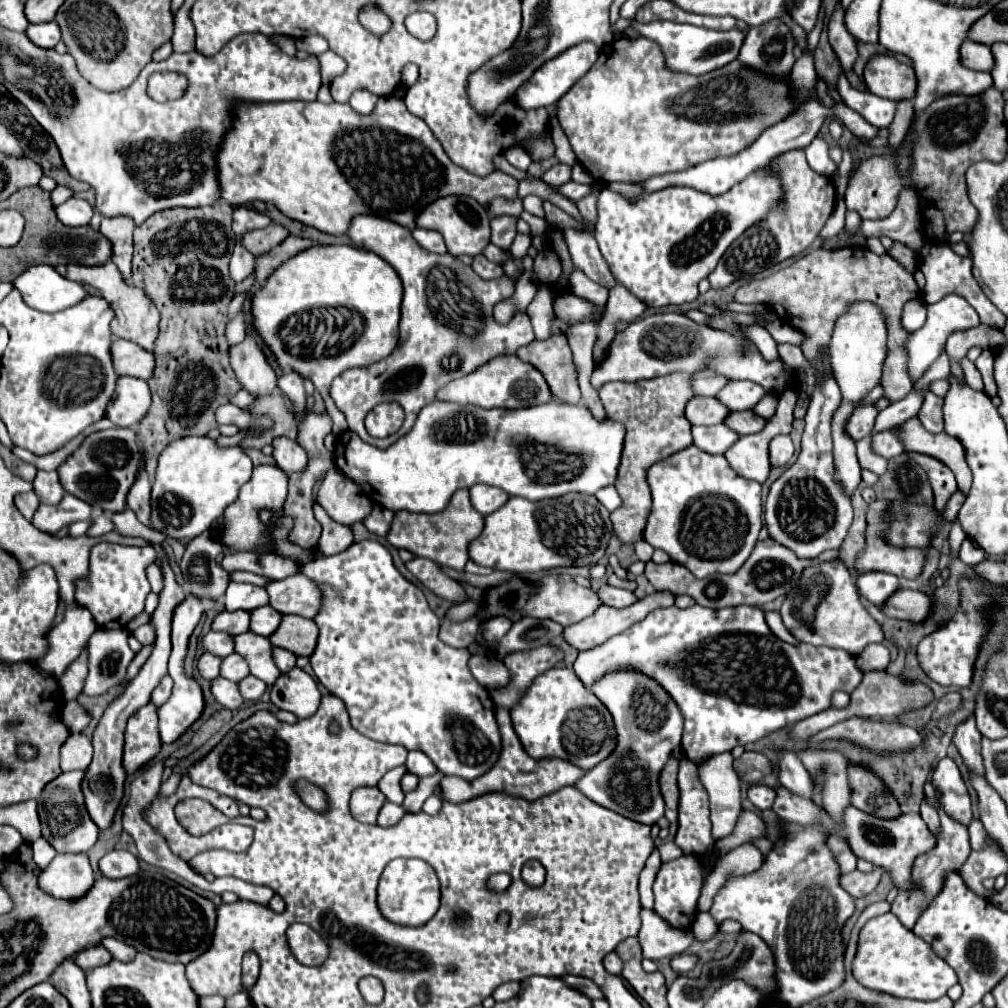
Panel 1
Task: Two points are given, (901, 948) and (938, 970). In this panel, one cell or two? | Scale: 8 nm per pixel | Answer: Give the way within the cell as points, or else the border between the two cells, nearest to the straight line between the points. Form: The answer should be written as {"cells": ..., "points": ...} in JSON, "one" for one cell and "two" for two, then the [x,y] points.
{"cells":"one","points":[[920,961]]}

